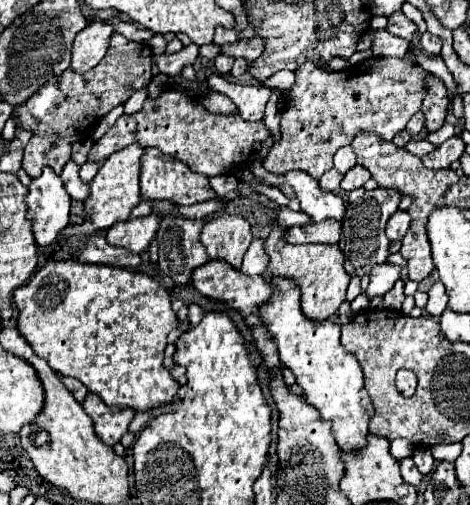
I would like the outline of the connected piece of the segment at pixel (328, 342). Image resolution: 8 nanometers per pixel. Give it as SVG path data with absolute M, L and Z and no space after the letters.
M276 277L272 281L272 299L260 307L264 325L272 333L282 365L292 369L298 385L304 389L306 401L314 405L324 421L332 421L332 433L346 453L360 451L366 445L368 423L374 415L374 405L364 389L364 375L358 359L340 343L340 325L332 321L316 323L302 315L300 293L294 281Z

